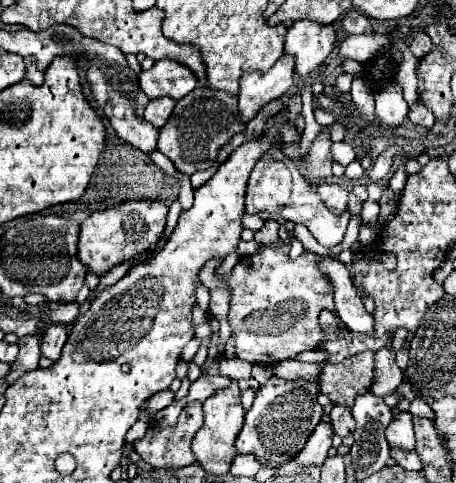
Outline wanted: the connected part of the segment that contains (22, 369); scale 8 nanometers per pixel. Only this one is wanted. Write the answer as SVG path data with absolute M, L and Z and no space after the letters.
M24 337L20 339L20 353L18 359L10 365L10 371L4 375L4 381L16 383L16 379L20 379L24 373L34 371L38 367L38 359L40 359L40 337Z

